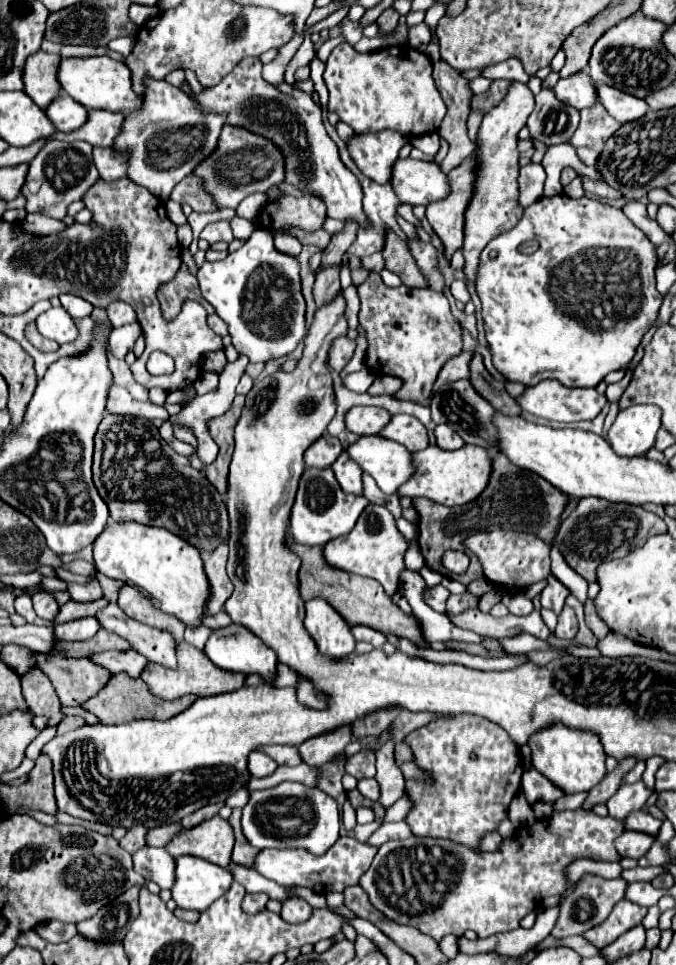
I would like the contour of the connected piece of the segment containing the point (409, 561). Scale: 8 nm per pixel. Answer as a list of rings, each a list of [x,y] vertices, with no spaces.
[[[410,545],[408,551],[404,553],[404,567],[412,569],[412,571],[420,571],[424,567],[424,559],[422,559],[418,545]]]

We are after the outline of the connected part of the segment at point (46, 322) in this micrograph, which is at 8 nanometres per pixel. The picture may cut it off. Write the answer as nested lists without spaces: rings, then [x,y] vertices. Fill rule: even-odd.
[[[52,307],[36,319],[38,331],[56,341],[56,343],[72,343],[78,337],[78,327],[74,325],[72,317],[62,307]]]

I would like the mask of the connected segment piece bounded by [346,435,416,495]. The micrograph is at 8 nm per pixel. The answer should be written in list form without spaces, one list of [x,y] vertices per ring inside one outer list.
[[[378,435],[360,437],[346,451],[362,467],[362,471],[374,477],[386,495],[394,495],[416,471],[412,453],[408,453],[406,447]]]

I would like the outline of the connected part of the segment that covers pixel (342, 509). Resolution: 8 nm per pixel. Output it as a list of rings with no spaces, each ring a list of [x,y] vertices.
[[[304,469],[298,483],[296,501],[290,511],[290,533],[296,543],[302,545],[326,545],[330,539],[346,535],[356,525],[360,513],[368,505],[364,495],[348,495],[336,483],[332,469]]]

